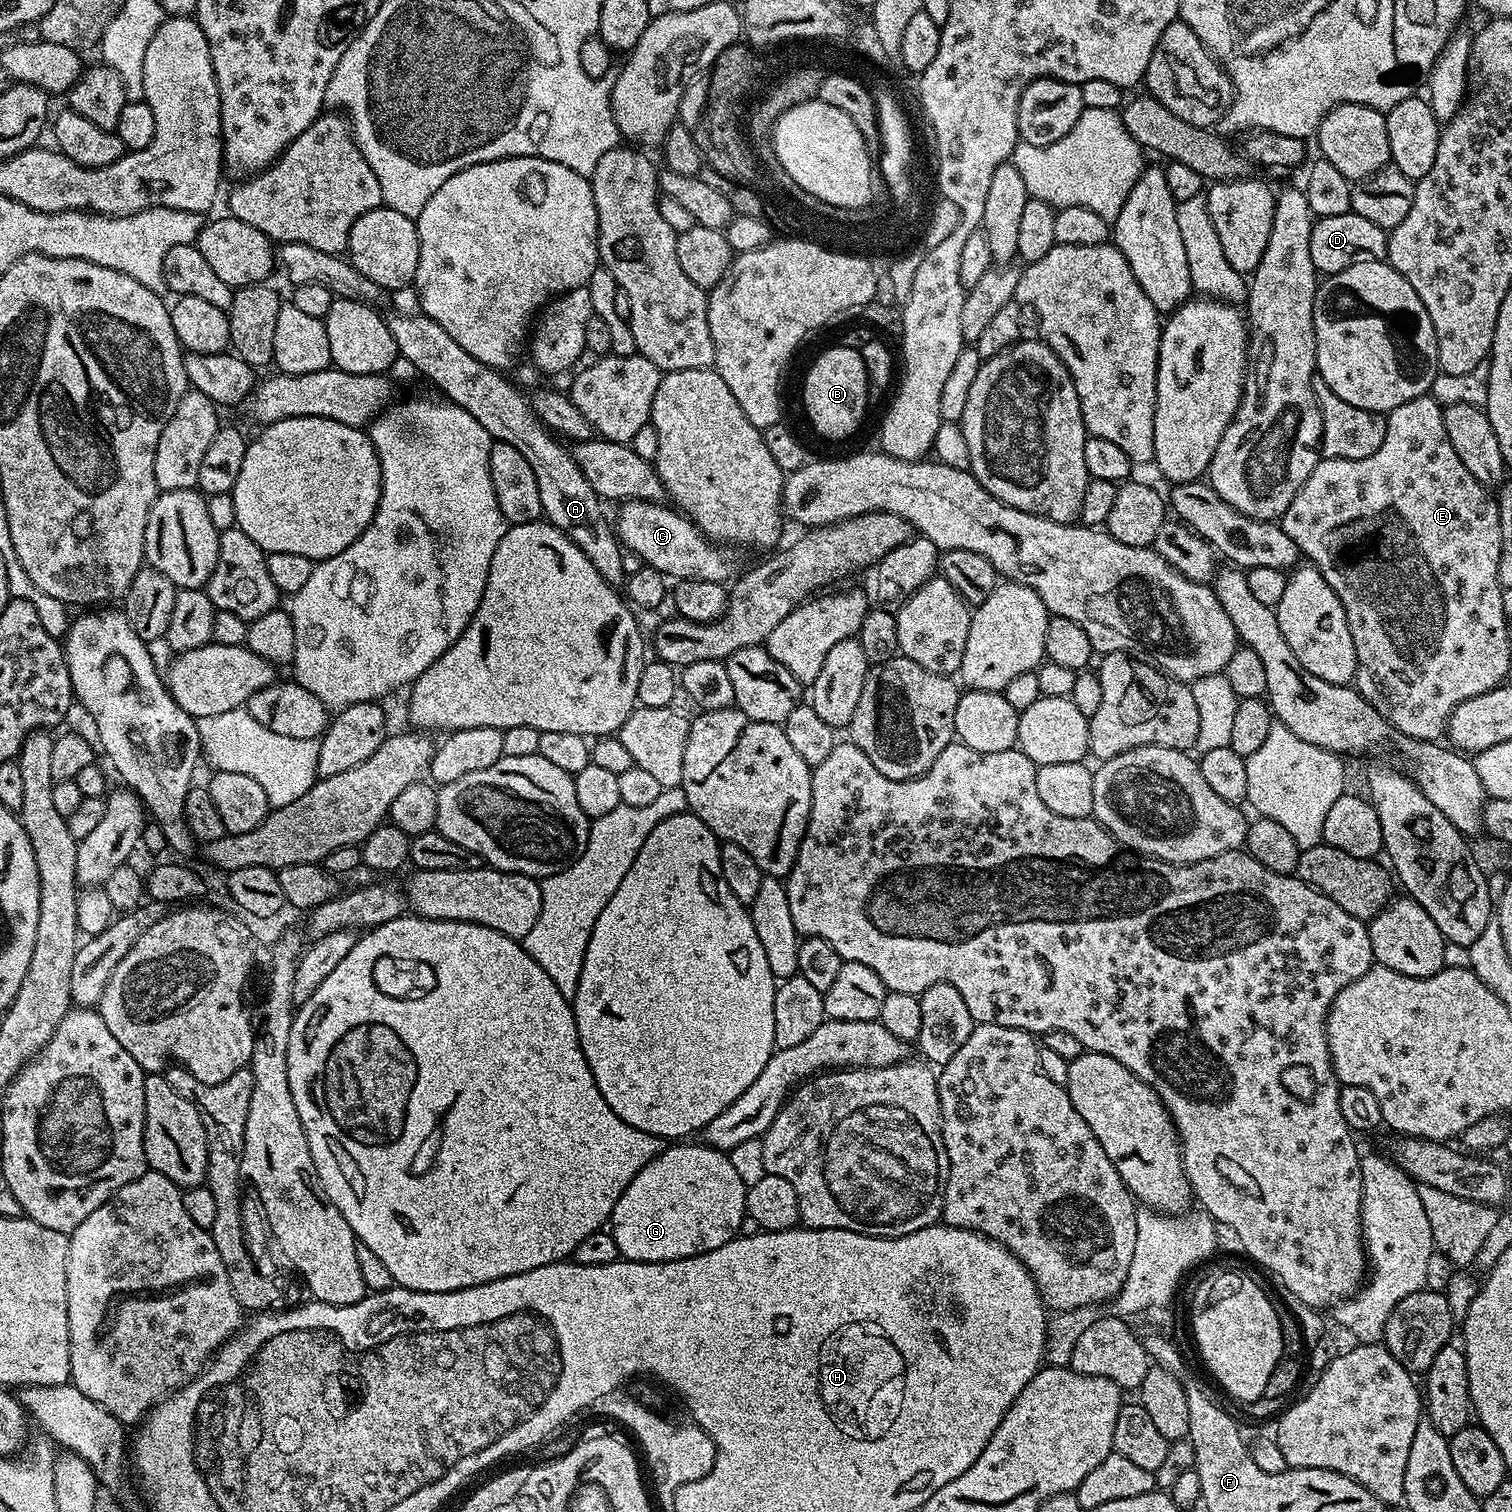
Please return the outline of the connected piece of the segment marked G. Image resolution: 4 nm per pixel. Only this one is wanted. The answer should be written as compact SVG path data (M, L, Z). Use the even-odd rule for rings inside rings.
M676 1142L673 1148L665 1147L660 1155L644 1167L626 1186L622 1198L612 1211L610 1231L614 1242L618 1242L621 1257L638 1262L665 1264L668 1260L681 1260L710 1250L726 1246L739 1230L739 1223L745 1216L742 1178L730 1166L730 1158L719 1148L710 1148L703 1142Z

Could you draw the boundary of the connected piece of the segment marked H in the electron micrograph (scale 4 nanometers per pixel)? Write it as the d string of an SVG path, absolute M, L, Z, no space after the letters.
M844 1320L816 1344L816 1400L844 1440L880 1444L904 1420L908 1368L912 1360L904 1356L904 1344L896 1344L880 1320Z

